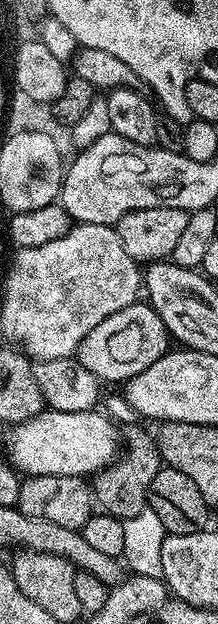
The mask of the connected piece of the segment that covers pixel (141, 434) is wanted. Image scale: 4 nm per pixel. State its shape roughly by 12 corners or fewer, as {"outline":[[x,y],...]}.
{"outline":[[123,428],[126,457],[95,474],[97,506],[123,522],[148,507],[155,438]]}

